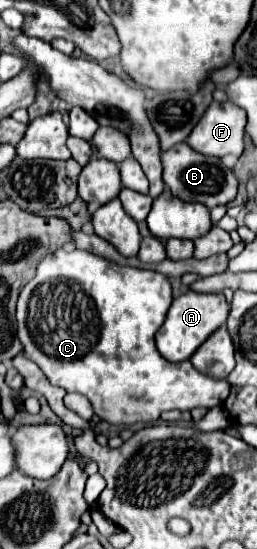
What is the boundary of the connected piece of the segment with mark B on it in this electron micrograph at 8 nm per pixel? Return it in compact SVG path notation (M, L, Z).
M181 142L171 150L163 152L161 162L163 162L163 182L169 186L173 196L185 202L199 202L205 204L207 208L215 208L229 204L237 194L237 178L233 176L233 172L219 158L209 158L199 152L193 152L193 148L189 148L187 142Z

